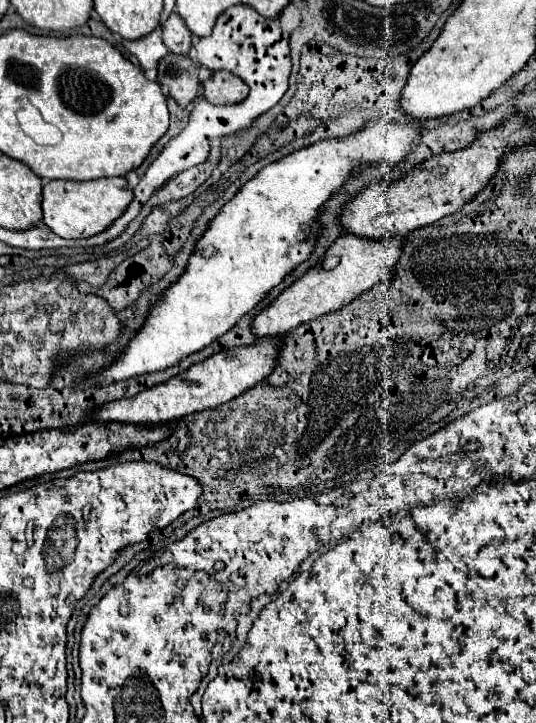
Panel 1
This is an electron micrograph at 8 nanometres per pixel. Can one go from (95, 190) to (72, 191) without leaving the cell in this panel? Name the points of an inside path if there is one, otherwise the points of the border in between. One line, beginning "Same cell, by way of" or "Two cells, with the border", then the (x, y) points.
Same cell, by way of (82, 191)

